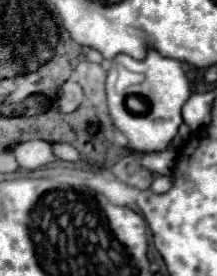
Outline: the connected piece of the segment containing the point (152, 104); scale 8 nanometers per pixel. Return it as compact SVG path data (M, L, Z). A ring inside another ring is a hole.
M149 51L147 59L143 61L135 61L129 55L117 55L107 75L105 89L107 89L107 105L113 125L129 139L127 147L131 151L157 153L169 147L169 143L177 135L179 125L183 123L181 107L191 95L189 79L180 61L163 57L157 51ZM127 95L135 95L135 97L127 97Z

